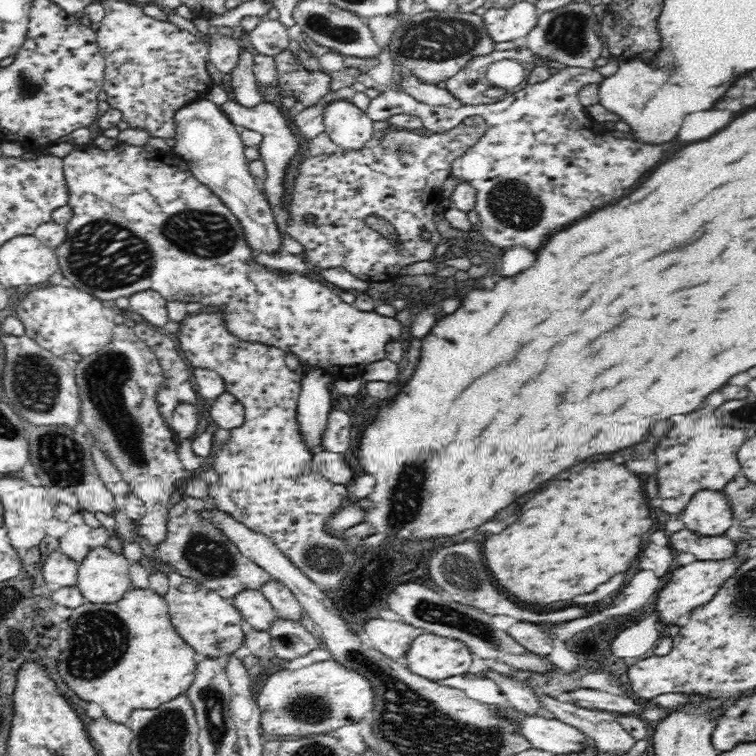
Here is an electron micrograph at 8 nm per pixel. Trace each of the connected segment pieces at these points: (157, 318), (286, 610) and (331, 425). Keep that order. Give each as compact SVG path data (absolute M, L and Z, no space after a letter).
M142 291L129 297L129 308L143 316L148 324L162 328L168 324L167 300L156 291Z
M272 579L262 584L260 591L272 603L278 618L290 618L299 622L303 609L290 588Z
M333 404L326 428L321 434L321 450L340 454L349 452L350 432L352 432L351 415L340 406Z

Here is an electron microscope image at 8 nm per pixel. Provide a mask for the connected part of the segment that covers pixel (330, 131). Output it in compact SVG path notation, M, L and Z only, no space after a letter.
M334 100L321 115L326 134L342 150L364 149L373 143L373 120L351 101Z

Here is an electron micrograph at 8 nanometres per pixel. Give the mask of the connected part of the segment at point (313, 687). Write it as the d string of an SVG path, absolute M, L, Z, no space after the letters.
M336 657L295 670L273 672L256 702L261 710L261 729L276 736L333 734L340 726L356 724L374 710L375 688L364 674L344 666Z

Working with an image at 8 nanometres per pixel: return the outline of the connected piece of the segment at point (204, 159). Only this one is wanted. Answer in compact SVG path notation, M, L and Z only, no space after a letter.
M200 99L180 108L173 116L176 144L173 150L187 162L189 169L201 183L214 191L220 201L240 223L247 245L260 254L282 252L282 233L271 203L254 183L254 176L246 166L245 145L238 128L224 116L223 110L210 100Z

